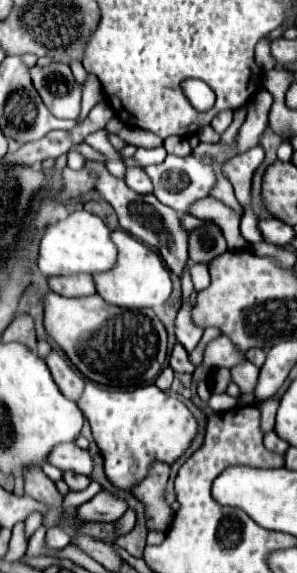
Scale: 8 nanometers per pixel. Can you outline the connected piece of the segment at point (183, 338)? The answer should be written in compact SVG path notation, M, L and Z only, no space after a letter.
M187 300L177 313L175 319L175 336L177 342L181 342L185 346L187 352L191 352L199 340L201 340L204 330L197 328L191 318L189 318L189 310L193 308L193 305Z

